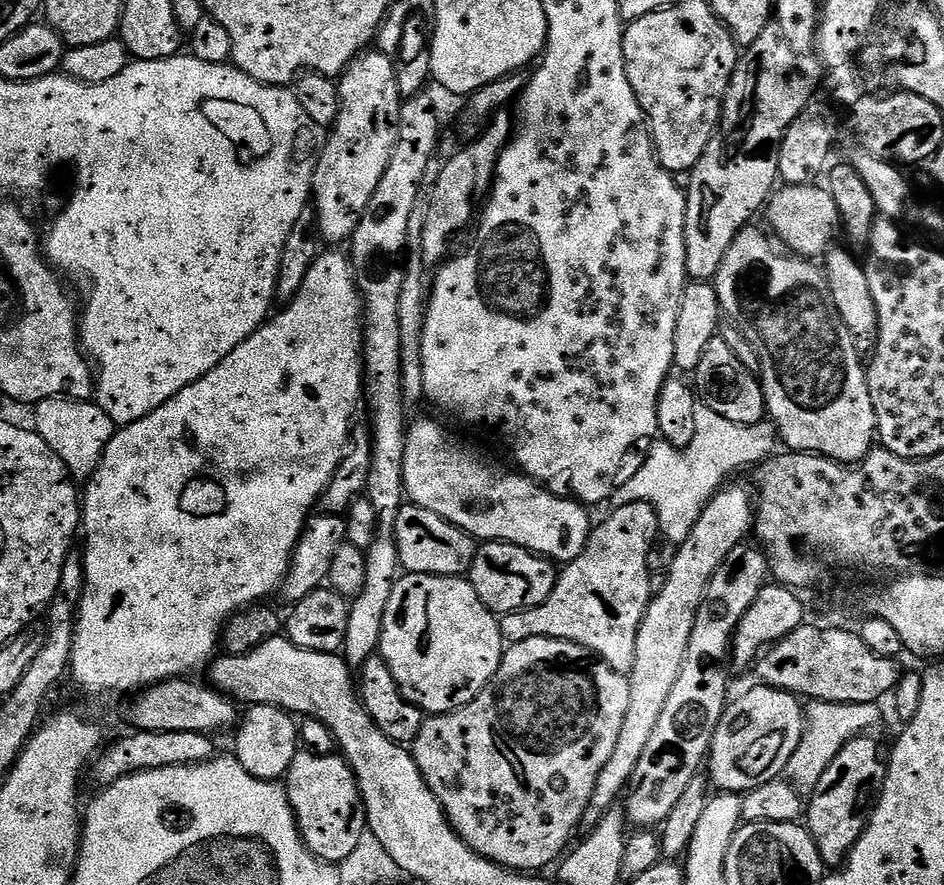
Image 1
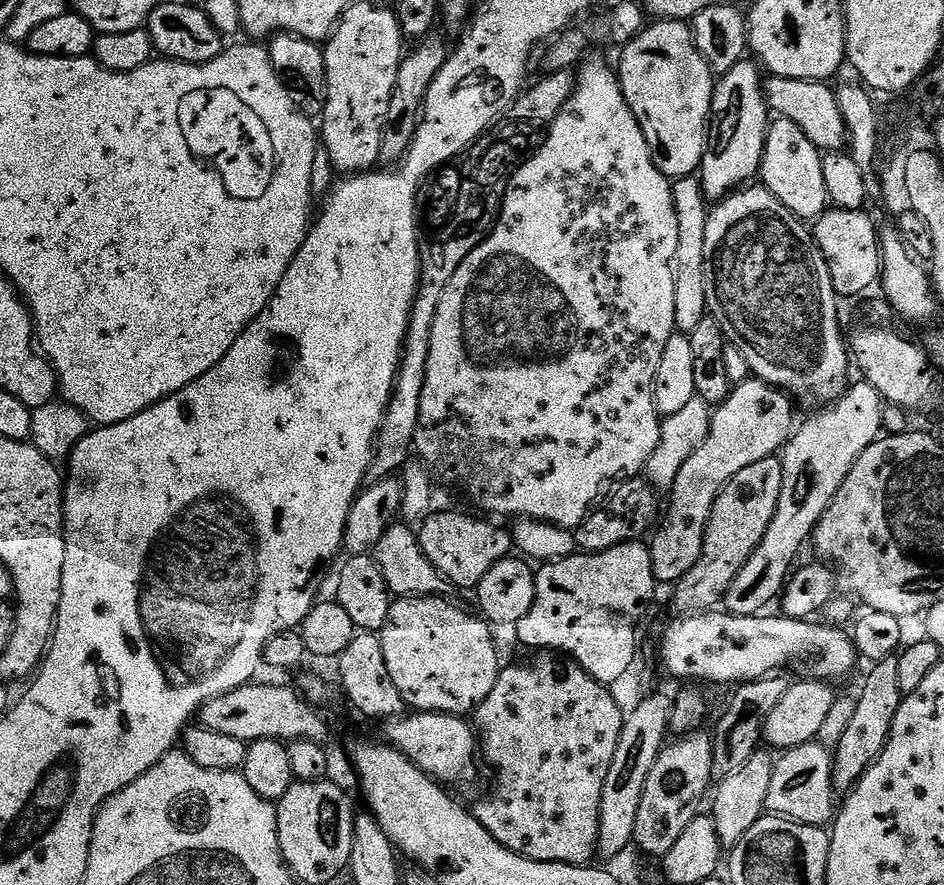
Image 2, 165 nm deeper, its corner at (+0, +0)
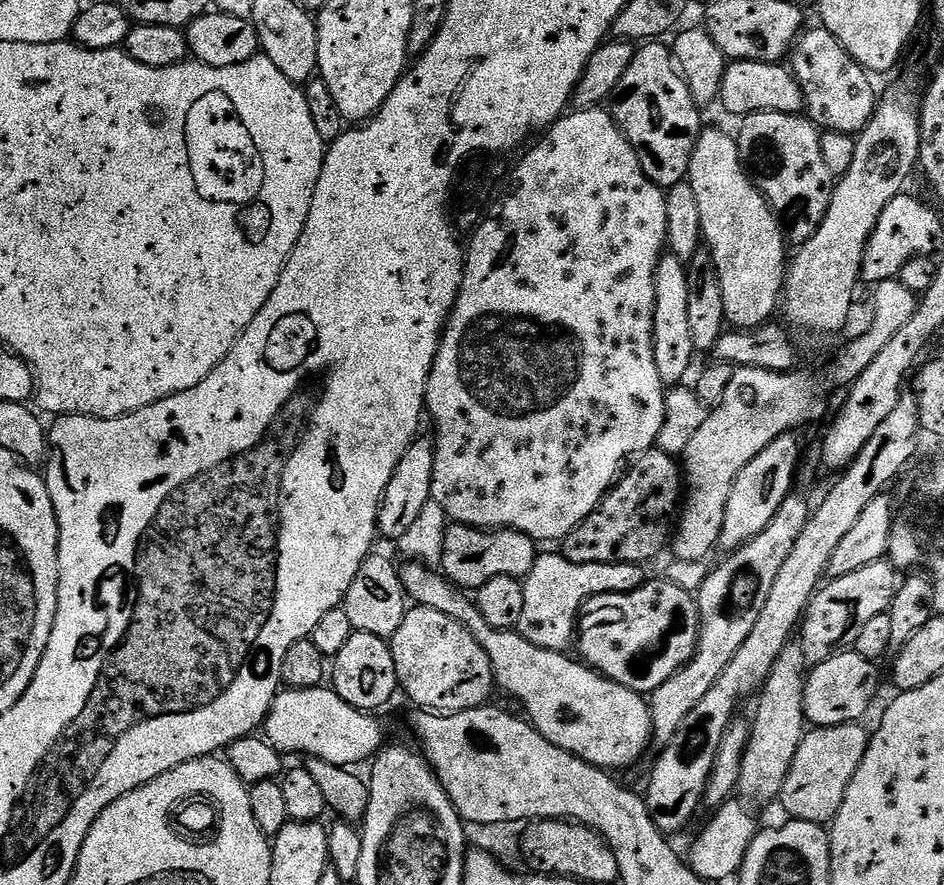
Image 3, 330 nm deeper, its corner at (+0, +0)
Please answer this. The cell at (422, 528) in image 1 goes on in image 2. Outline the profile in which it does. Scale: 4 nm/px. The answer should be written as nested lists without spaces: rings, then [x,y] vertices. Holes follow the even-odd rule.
[[[433,511],[424,517],[418,528],[420,545],[430,562],[445,578],[449,585],[475,589],[482,582],[486,570],[499,560],[509,559],[513,551],[512,534],[507,527],[499,528],[488,520],[475,520],[464,512]]]

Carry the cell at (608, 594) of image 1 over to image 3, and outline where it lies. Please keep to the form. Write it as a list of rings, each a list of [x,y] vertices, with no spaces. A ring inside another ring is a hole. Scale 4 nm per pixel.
[[[559,551],[537,555],[528,576],[523,577],[524,597],[518,631],[526,642],[546,650],[564,652],[578,632],[578,617],[584,603],[605,592],[633,592],[645,583],[645,569],[638,564],[579,564],[570,562]]]

